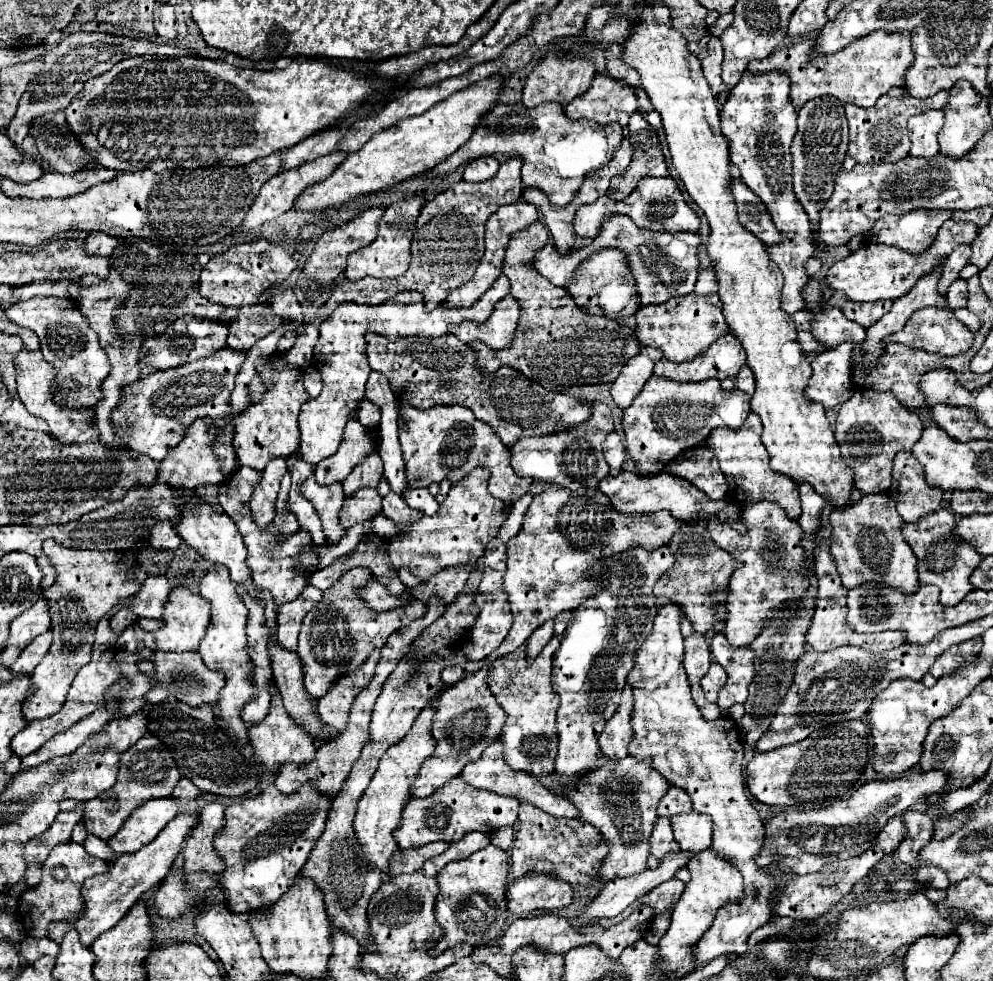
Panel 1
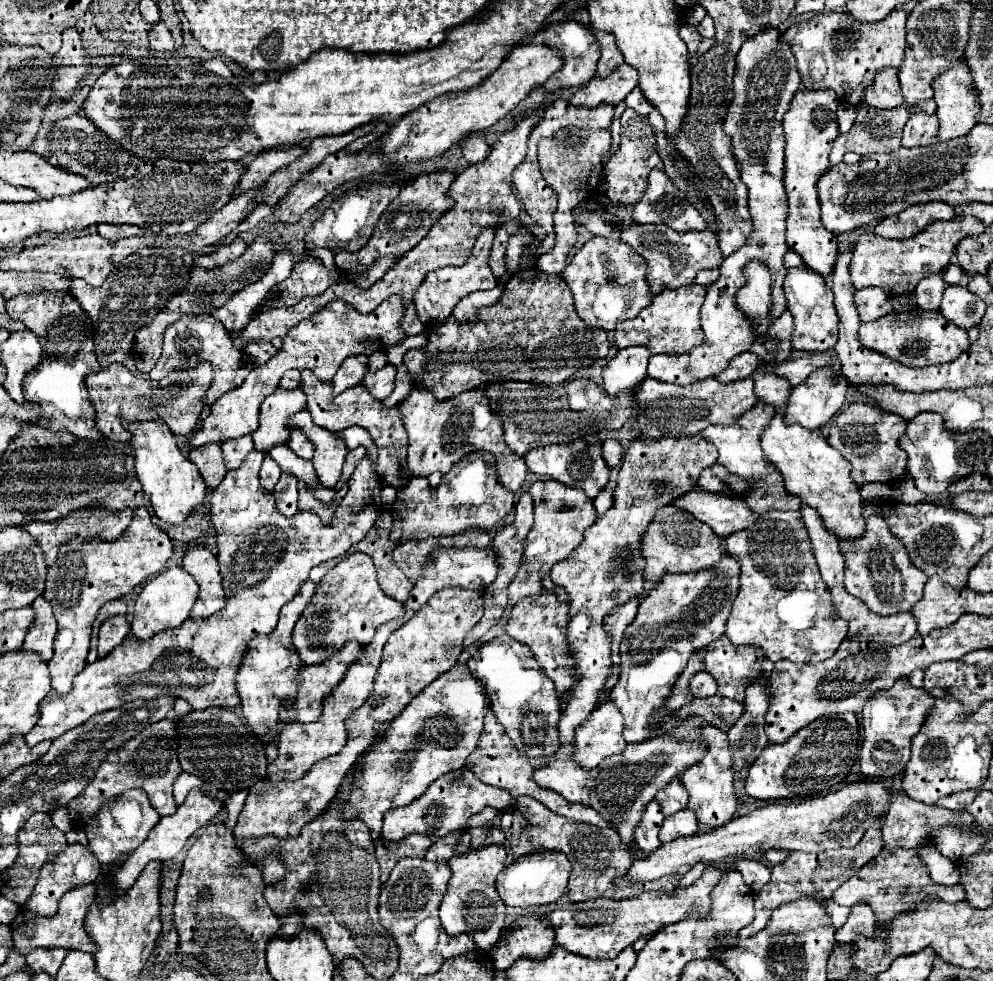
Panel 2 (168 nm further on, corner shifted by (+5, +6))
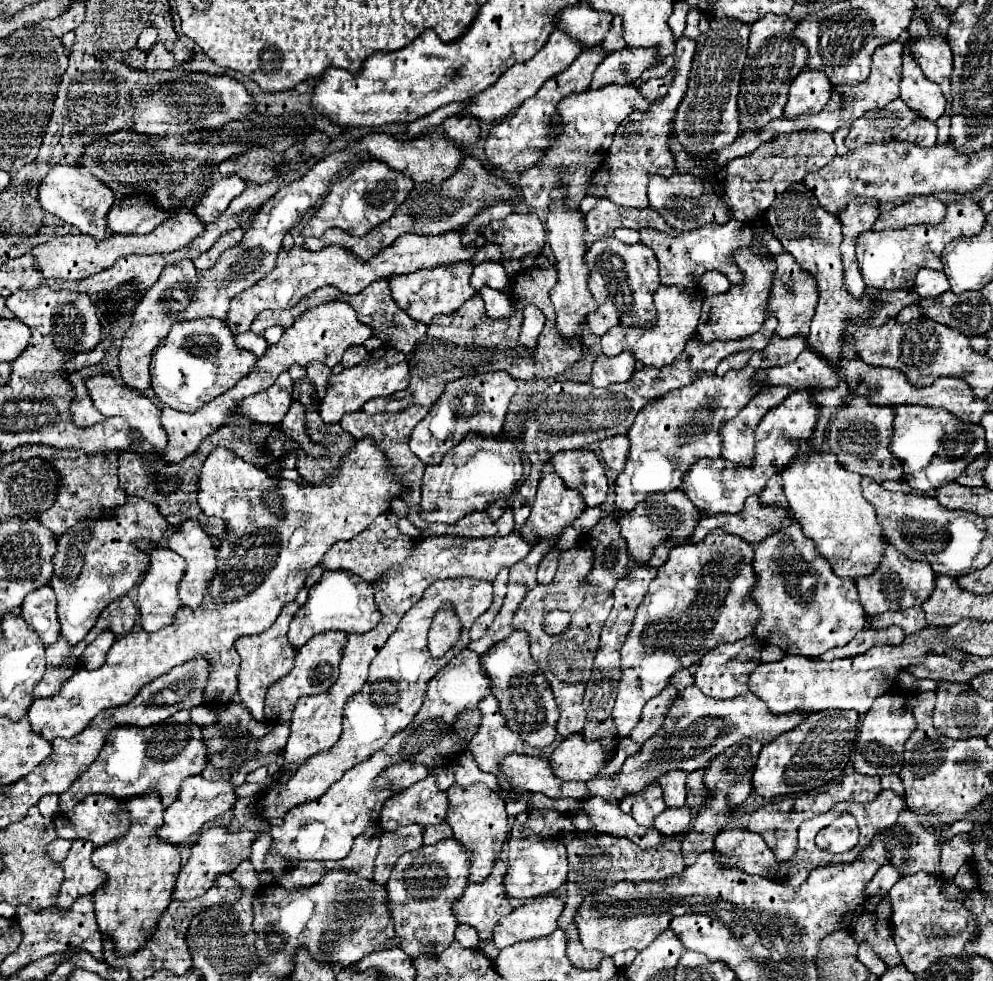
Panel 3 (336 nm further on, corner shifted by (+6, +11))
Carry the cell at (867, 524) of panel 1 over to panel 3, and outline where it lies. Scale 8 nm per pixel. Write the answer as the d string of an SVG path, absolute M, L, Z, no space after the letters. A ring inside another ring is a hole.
M887 544L885 560L879 566L879 572L875 576L869 576L867 580L857 580L859 600L865 608L867 616L879 616L887 610L905 610L913 606L921 606L935 588L935 572L931 570L931 564L927 562L913 562L905 556L899 556L891 544Z

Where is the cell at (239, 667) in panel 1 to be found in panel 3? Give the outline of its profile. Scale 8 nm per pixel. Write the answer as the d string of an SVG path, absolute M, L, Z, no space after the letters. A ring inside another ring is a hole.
M185 520L181 524L181 528L175 530L167 538L167 546L185 558L185 574L179 582L179 598L181 598L183 606L199 606L207 592L209 578L215 572L215 548L211 544L209 534L203 530L203 526L197 520Z

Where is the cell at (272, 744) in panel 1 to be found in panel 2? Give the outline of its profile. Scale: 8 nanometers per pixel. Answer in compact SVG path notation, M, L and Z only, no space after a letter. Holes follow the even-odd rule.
M306 581L300 587L300 591L296 593L296 597L282 607L276 629L268 635L260 635L250 641L246 657L240 667L240 673L236 677L236 687L238 687L240 699L242 699L242 715L248 723L248 727L264 743L274 743L278 739L280 731L284 729L284 723L280 721L280 711L290 709L294 705L298 685L300 685L298 675L304 665L302 665L302 659L300 659L296 647L292 645L292 629L314 593L316 593L316 585L312 581Z

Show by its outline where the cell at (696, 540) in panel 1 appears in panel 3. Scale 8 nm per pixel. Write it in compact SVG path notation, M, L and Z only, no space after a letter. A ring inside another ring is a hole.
M681 490L651 494L641 504L635 504L631 512L619 516L621 536L627 540L627 548L637 564L647 564L655 546L659 546L665 540L677 540L679 544L687 542L687 536L691 536L697 522L699 522L699 512Z

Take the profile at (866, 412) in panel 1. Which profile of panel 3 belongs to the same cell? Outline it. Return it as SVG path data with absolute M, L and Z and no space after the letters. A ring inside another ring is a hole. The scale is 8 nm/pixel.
M857 396L847 406L839 408L835 418L829 424L829 446L837 456L839 464L849 472L857 472L861 476L869 476L875 482L885 480L901 480L903 466L889 452L891 436L893 436L893 408L891 406L875 406L867 398Z

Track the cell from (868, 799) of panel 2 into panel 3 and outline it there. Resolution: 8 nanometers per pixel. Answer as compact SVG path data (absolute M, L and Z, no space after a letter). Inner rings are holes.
M843 814L835 818L835 822L823 828L815 838L819 848L829 850L833 854L849 852L851 848L857 846L857 840L859 840L859 826L851 814Z

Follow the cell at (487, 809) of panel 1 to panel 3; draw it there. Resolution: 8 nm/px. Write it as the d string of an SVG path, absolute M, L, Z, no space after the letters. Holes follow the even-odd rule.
M427 776L409 790L391 796L381 810L379 824L383 830L395 830L403 824L441 824L445 814L447 794L437 790L433 776Z

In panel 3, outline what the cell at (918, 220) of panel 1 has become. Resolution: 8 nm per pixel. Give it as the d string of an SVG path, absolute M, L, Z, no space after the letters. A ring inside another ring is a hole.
M917 196L889 212L879 214L873 230L907 228L913 224L939 224L945 218L945 204L937 196Z

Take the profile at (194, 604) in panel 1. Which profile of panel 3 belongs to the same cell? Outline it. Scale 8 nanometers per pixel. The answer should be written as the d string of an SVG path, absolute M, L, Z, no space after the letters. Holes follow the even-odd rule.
M147 538L135 540L135 546L141 552L149 554L149 568L147 568L147 574L145 574L143 582L139 584L139 600L137 600L139 618L141 618L141 626L143 626L145 632L155 632L155 630L171 624L173 614L181 606L179 594L177 594L177 586L179 586L179 580L183 578L185 560L177 552L173 552L169 548L163 548L163 546L151 548L151 540L147 540Z

